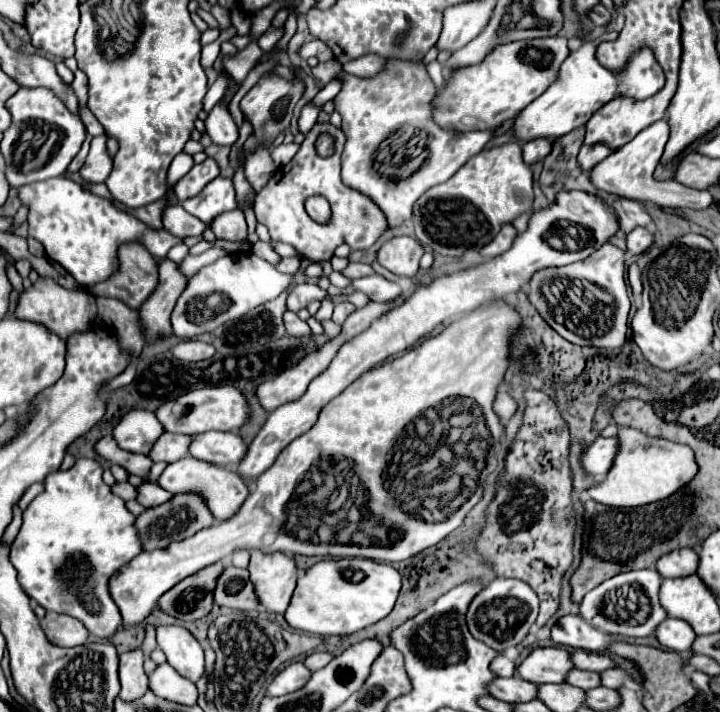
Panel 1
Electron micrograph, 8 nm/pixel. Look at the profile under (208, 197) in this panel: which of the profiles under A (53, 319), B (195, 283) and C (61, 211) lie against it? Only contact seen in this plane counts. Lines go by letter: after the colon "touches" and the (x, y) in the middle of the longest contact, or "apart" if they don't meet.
A: apart
B: apart
C: apart

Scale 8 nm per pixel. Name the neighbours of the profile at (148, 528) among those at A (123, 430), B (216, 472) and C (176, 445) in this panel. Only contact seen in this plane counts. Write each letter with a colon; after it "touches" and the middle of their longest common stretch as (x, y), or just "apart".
A: apart
B: touches (202, 498)
C: apart

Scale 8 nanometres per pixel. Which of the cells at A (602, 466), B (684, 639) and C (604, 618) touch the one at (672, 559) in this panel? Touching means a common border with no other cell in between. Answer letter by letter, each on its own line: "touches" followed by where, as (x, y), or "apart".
A: apart
B: apart
C: touches (658, 573)

